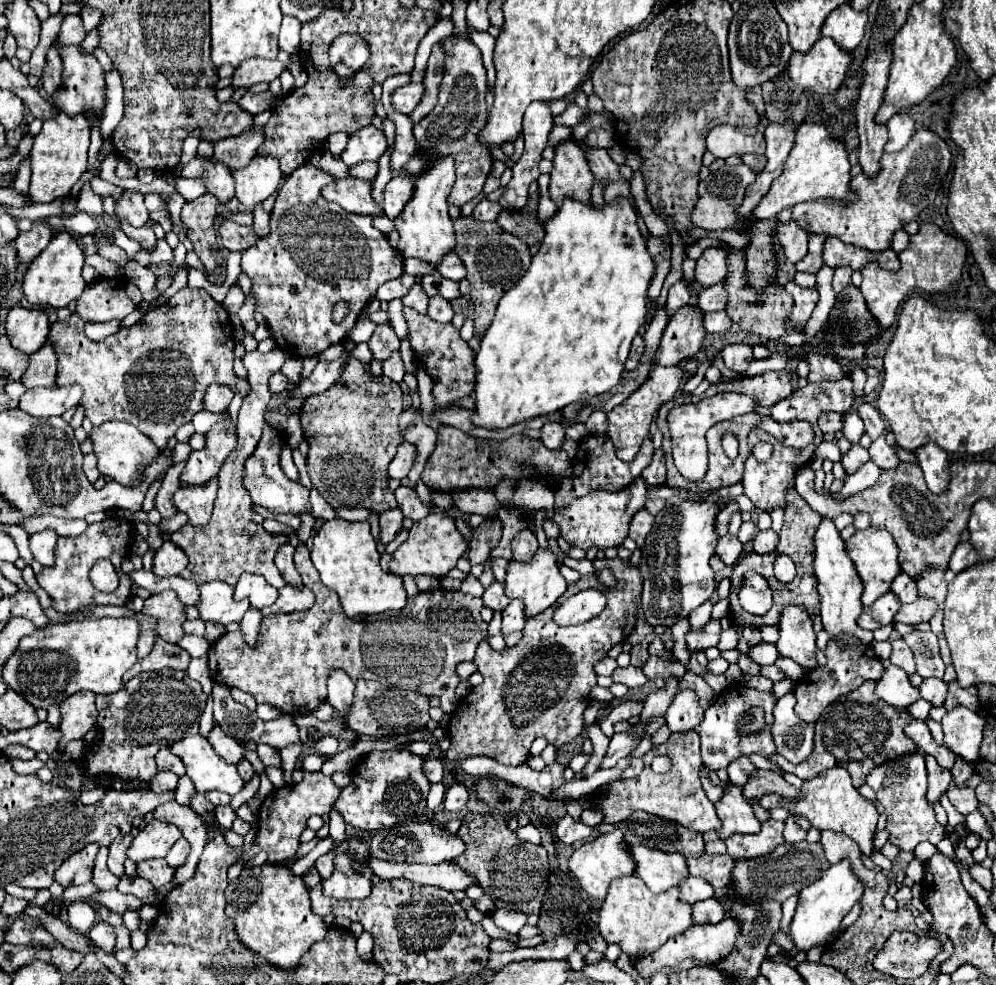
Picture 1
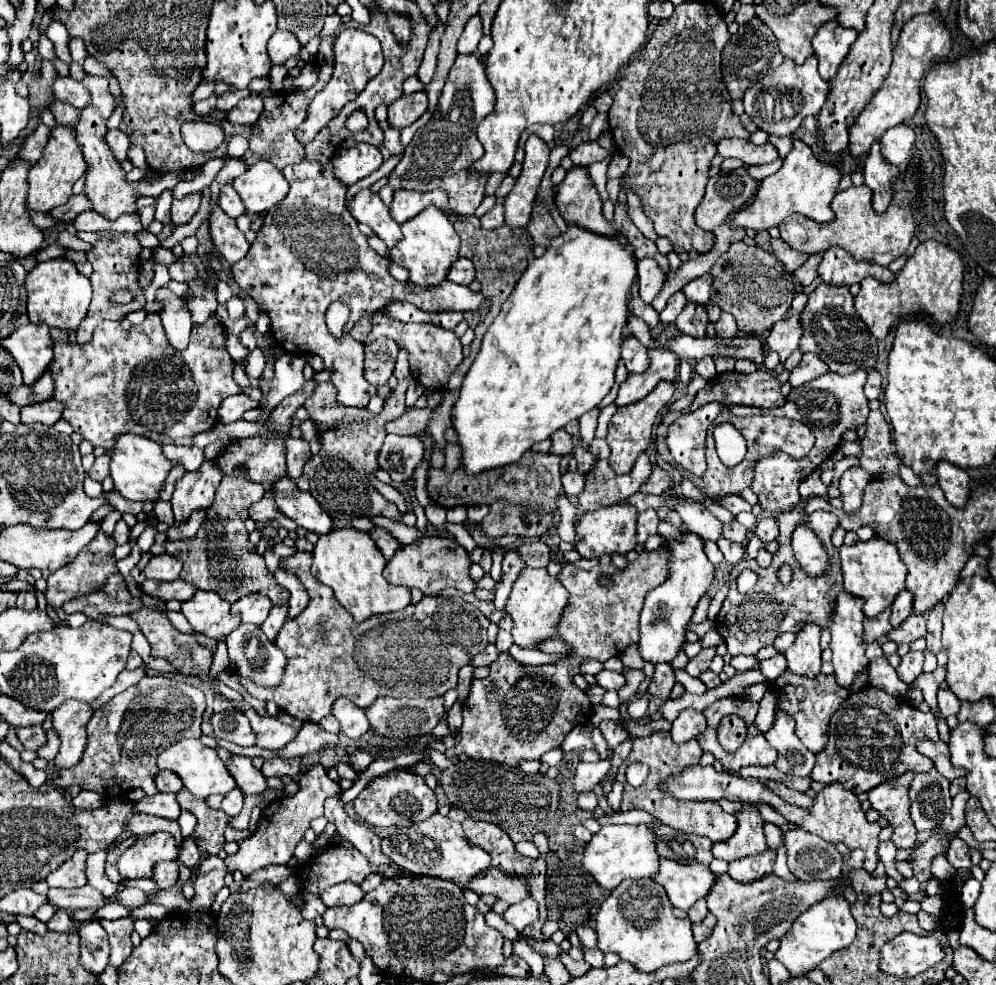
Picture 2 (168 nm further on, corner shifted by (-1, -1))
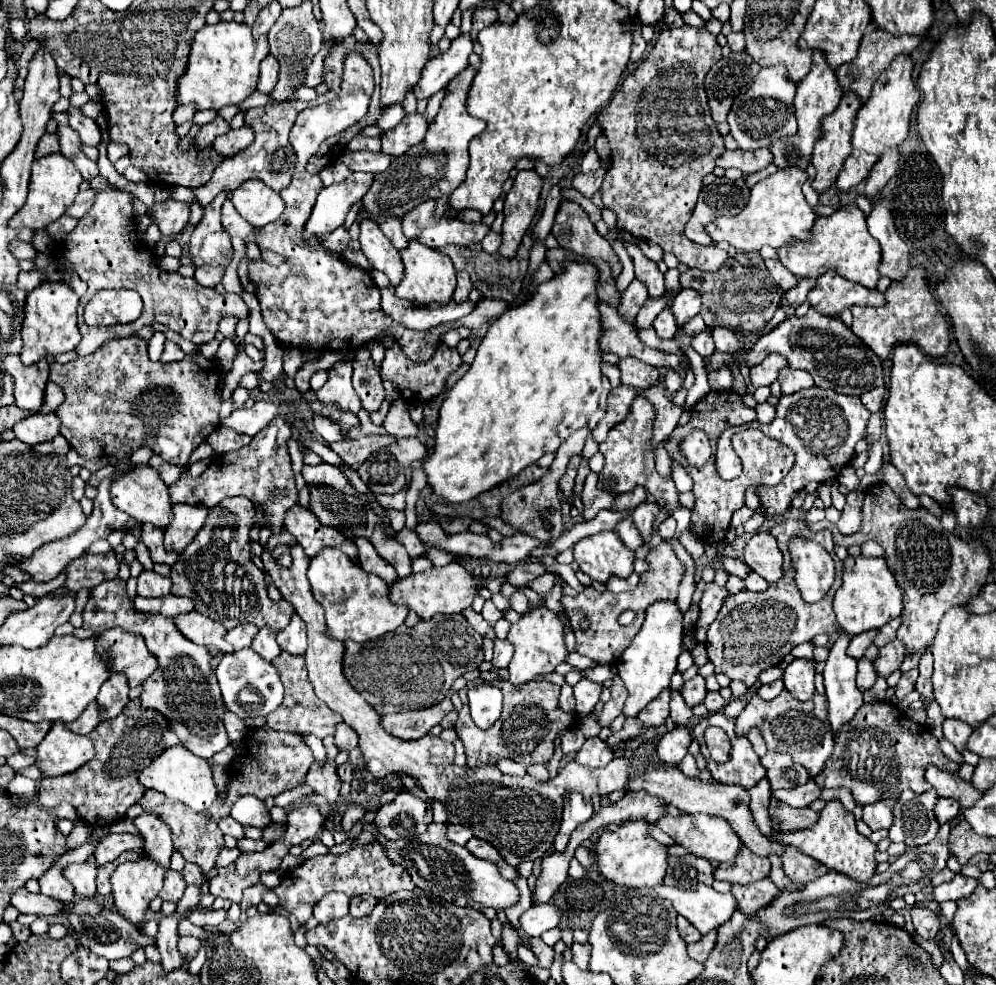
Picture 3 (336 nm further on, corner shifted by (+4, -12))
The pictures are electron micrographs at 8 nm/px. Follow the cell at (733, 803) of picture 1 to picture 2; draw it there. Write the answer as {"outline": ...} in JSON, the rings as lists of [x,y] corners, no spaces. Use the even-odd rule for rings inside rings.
{"outline":[[[746,806],[744,810],[736,812],[736,818],[738,818],[738,830],[734,832],[734,838],[730,838],[730,842],[714,844],[712,848],[714,858],[732,862],[738,858],[762,854],[768,848],[762,830],[764,820],[754,806]]]}

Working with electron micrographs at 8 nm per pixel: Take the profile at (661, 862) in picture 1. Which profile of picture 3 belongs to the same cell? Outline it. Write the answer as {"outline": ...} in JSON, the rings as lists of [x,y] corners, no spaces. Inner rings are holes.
{"outline":[[[659,885],[655,893],[669,899],[679,915],[697,927],[701,935],[717,929],[725,923],[737,909],[735,897],[731,893],[717,893],[713,887],[697,885],[697,889],[677,889],[669,885]]]}

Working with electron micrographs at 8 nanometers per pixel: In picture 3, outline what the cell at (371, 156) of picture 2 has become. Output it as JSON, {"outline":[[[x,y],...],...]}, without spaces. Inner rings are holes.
{"outline":[[[353,171],[345,181],[333,183],[331,187],[323,187],[313,207],[313,213],[305,225],[305,237],[323,237],[343,225],[349,207],[369,191],[371,183],[371,173]]]}

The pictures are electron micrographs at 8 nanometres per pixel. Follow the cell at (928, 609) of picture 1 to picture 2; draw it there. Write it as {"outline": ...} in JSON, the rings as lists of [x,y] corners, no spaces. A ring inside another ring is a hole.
{"outline":[[[916,614],[906,618],[906,622],[902,622],[898,630],[888,632],[888,638],[896,644],[912,644],[914,640],[924,638],[924,636],[926,636],[926,618],[916,616]]]}

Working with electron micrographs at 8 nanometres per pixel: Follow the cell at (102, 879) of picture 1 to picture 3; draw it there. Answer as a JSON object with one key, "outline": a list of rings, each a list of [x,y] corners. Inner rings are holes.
{"outline":[[[87,861],[85,863],[71,863],[65,867],[65,877],[75,887],[77,897],[95,897],[97,895],[95,875],[97,875],[97,867]]]}

